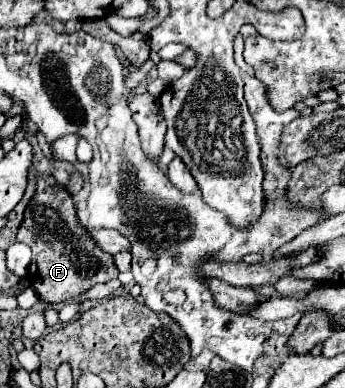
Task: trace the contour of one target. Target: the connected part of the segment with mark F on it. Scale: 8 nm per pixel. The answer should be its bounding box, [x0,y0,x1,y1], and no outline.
[17,175,119,305]

